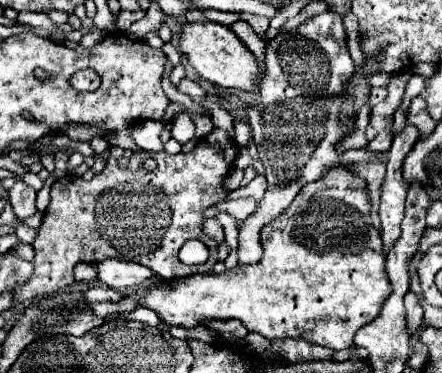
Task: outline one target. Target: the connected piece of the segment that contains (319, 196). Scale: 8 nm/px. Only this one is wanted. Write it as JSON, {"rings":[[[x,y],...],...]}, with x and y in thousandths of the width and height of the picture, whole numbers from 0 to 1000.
{"rings":[[[781,442],[749,448],[722,485],[690,496],[654,560],[590,614],[595,689],[586,705],[536,710],[500,737],[441,732],[414,748],[364,753],[333,775],[333,791],[314,802],[314,823],[351,834],[360,855],[387,877],[437,882],[468,855],[541,855],[559,887],[604,909],[686,903],[708,925],[731,925],[753,941],[785,936],[799,925],[803,893],[857,845],[876,786],[885,786],[871,732],[871,689],[857,678],[857,625],[839,603],[835,566],[839,550],[826,517],[826,485],[790,464]]]}

